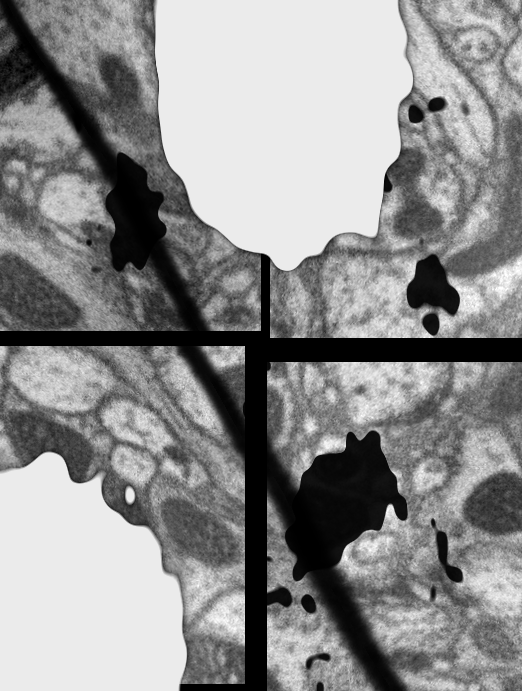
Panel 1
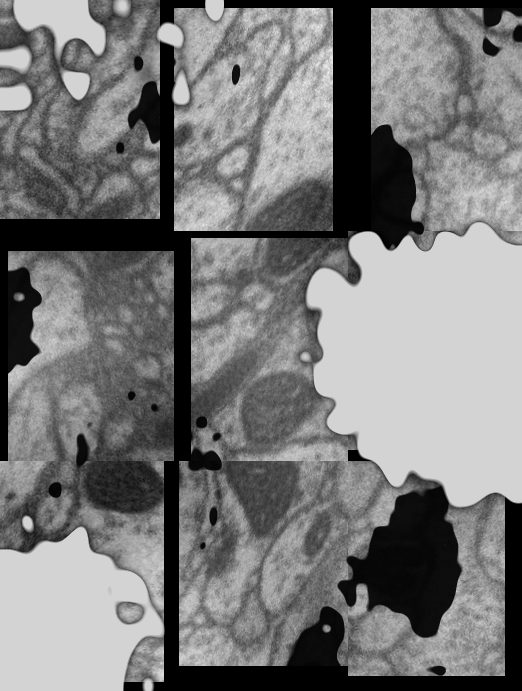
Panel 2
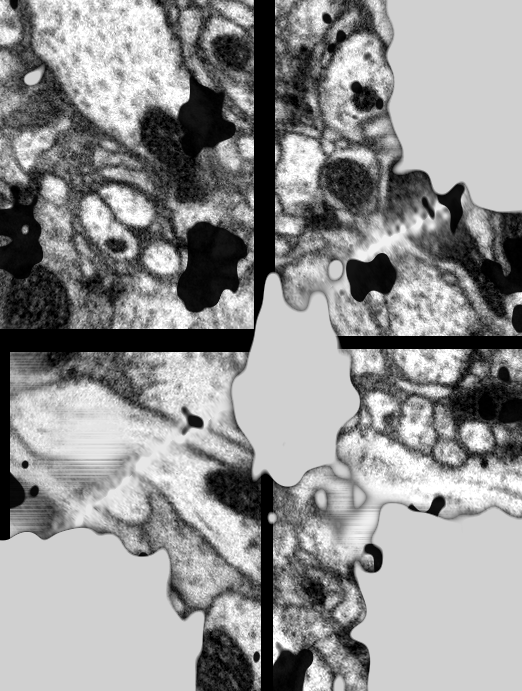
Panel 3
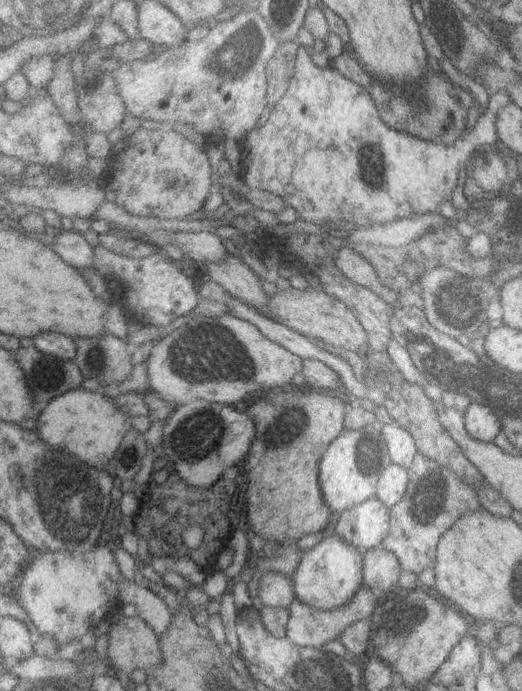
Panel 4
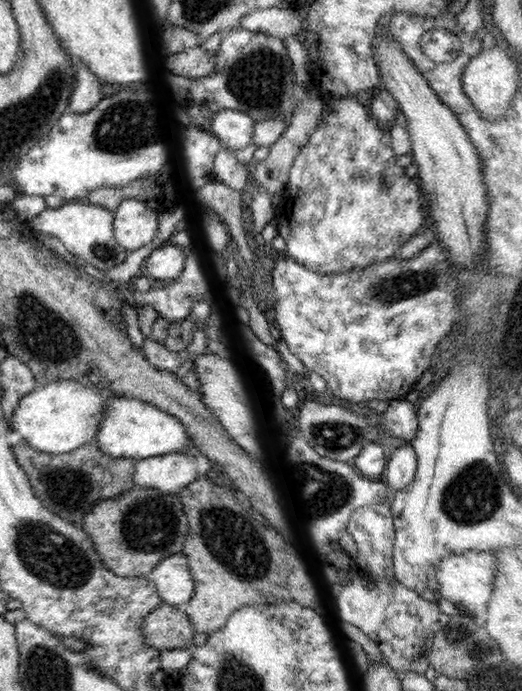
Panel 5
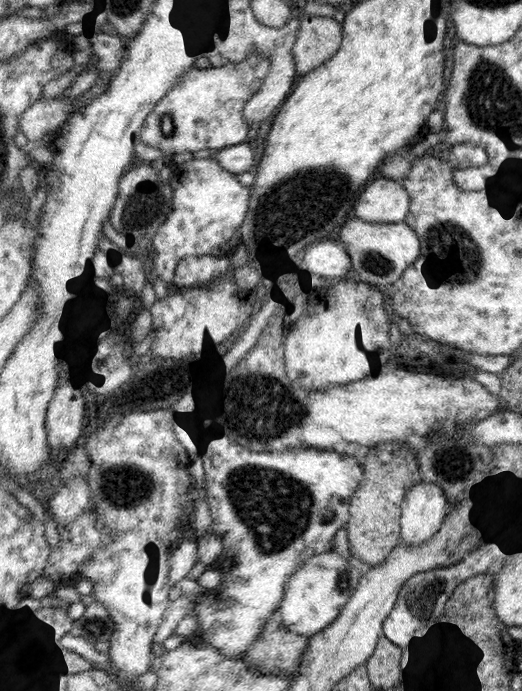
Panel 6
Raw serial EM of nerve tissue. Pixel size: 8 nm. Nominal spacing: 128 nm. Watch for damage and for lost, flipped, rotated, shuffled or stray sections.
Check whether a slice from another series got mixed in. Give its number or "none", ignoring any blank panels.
4

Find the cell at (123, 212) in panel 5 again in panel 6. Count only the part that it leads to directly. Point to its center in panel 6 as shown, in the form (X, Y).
(386, 200)

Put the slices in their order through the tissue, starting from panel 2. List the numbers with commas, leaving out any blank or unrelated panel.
2, 6, 3, 1, 5

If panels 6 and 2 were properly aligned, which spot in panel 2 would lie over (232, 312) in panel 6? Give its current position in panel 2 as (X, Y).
(250, 331)

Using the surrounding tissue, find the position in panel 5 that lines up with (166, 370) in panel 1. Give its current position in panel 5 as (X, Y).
(189, 369)

